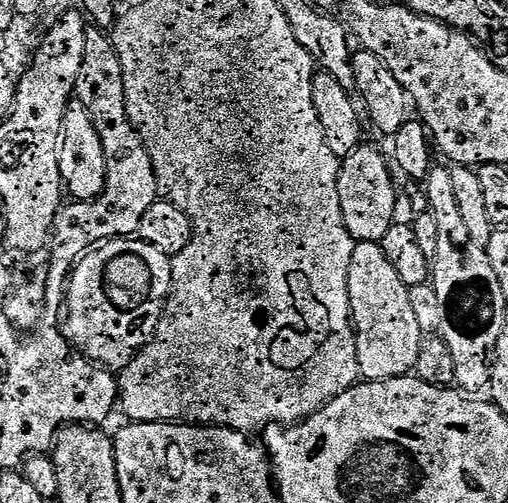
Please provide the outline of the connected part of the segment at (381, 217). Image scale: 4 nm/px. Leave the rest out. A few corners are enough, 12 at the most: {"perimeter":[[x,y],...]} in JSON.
{"perimeter":[[360,146],[338,170],[353,240],[385,241],[398,192],[392,168]]}

